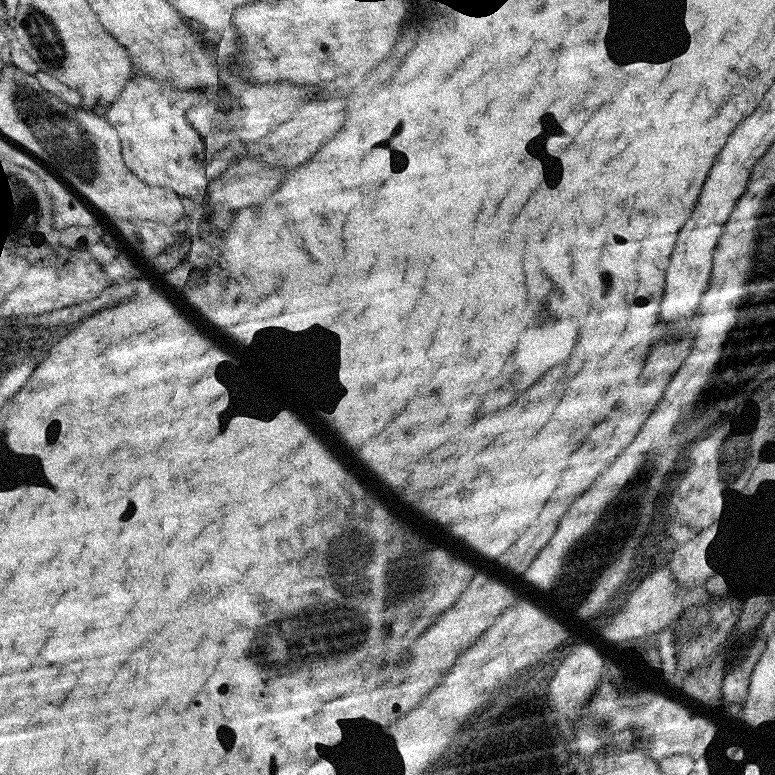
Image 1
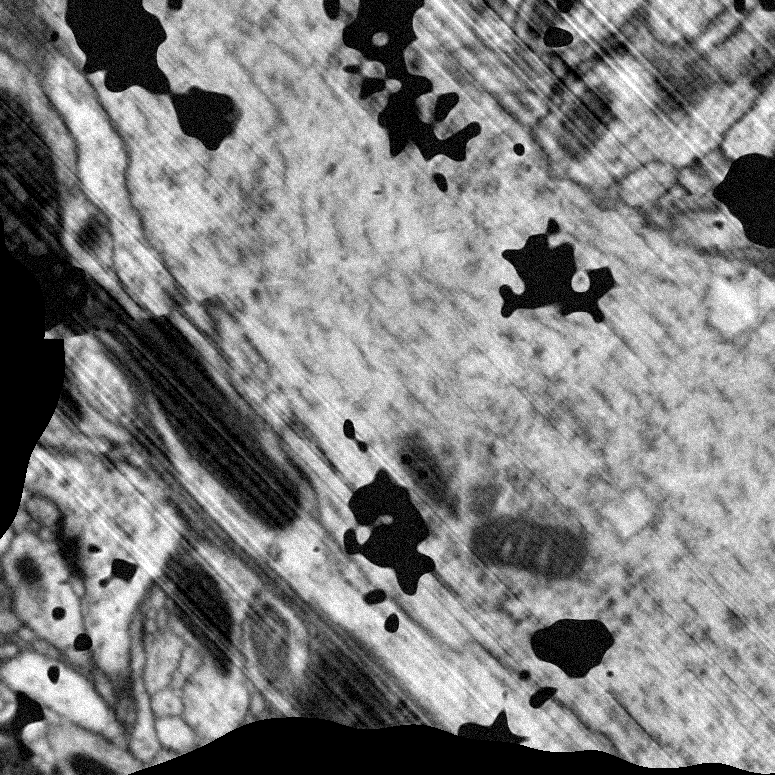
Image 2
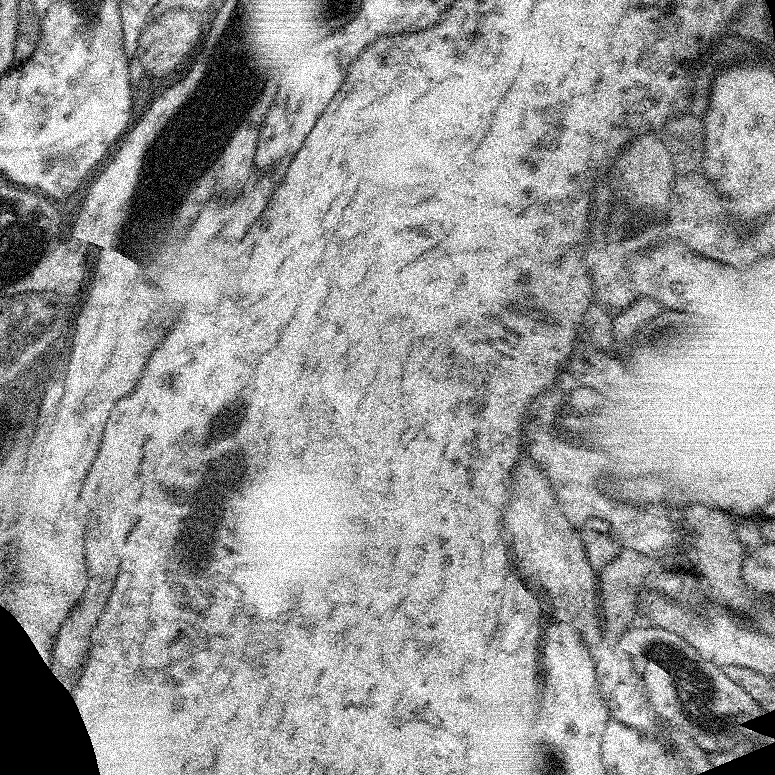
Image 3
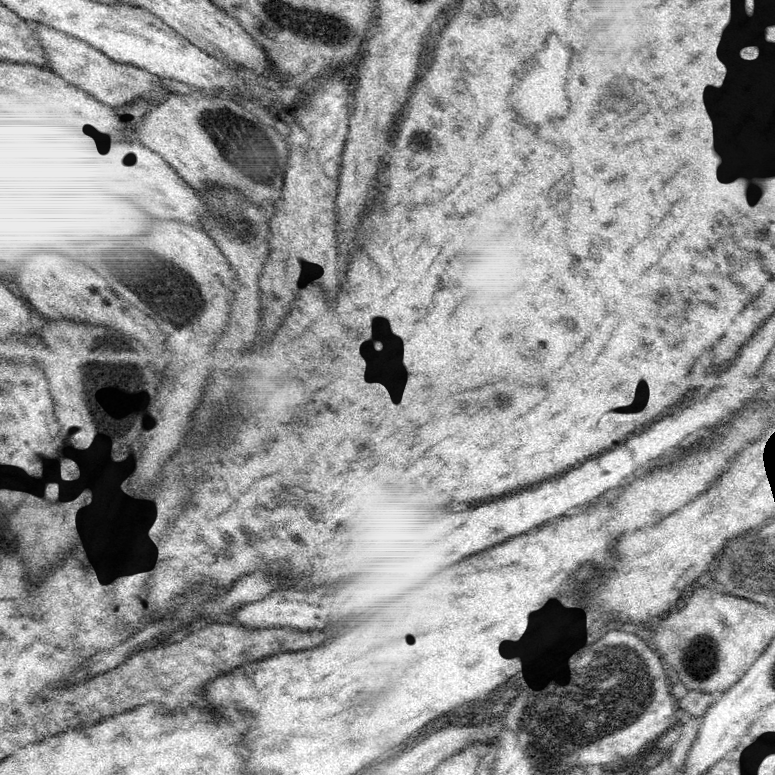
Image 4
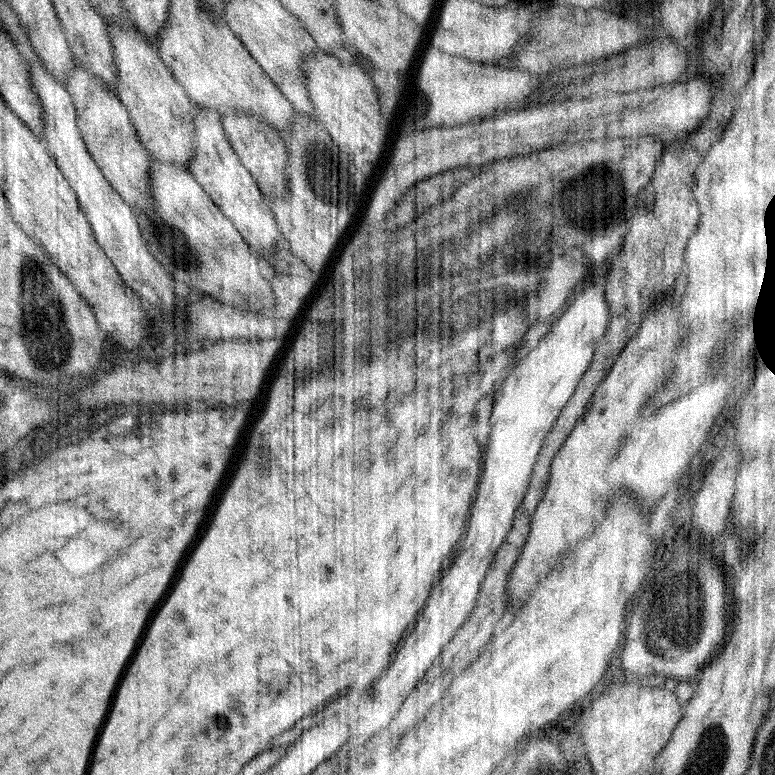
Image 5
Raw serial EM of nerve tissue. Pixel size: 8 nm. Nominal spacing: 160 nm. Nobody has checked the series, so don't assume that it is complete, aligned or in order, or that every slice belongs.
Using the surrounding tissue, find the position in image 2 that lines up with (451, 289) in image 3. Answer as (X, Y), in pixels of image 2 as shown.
(400, 224)

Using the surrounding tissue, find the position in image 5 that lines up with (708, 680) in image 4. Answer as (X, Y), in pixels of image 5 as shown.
(660, 718)

